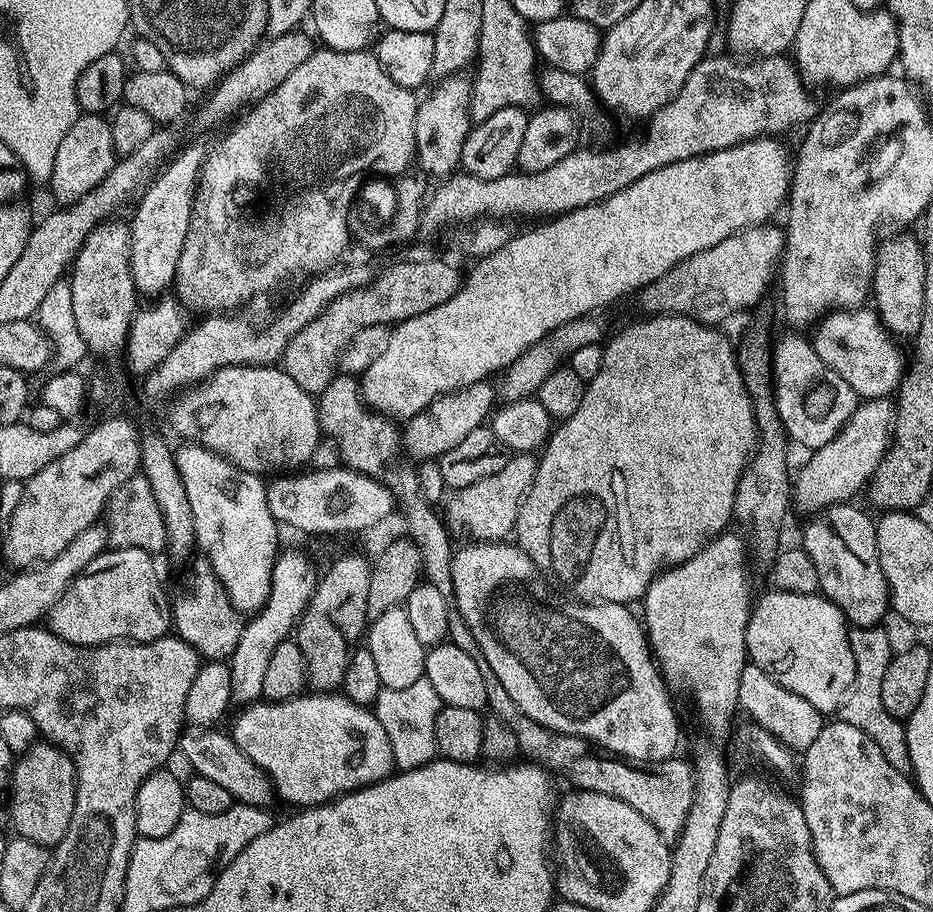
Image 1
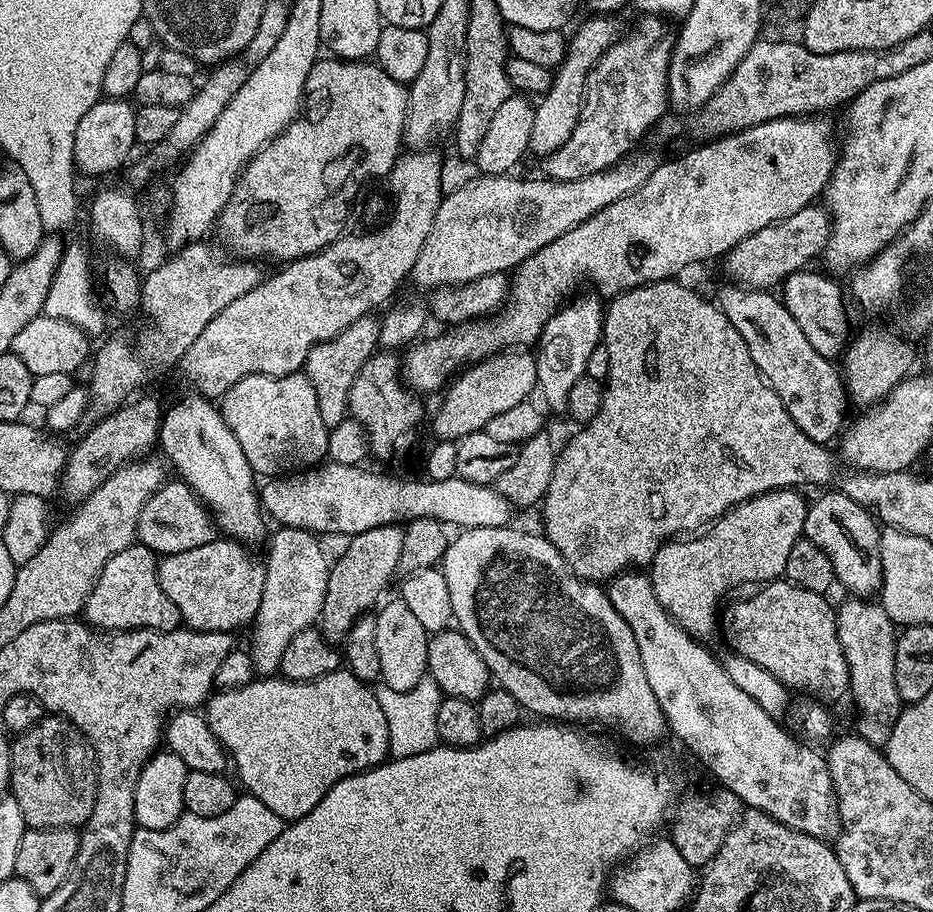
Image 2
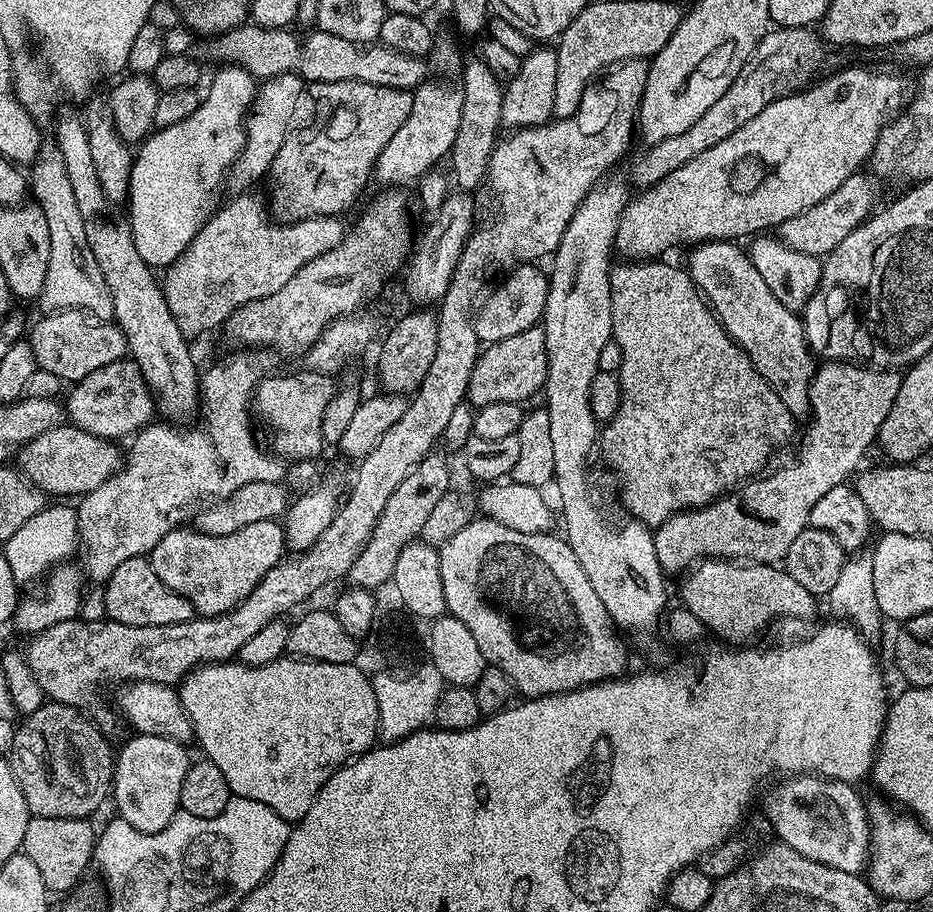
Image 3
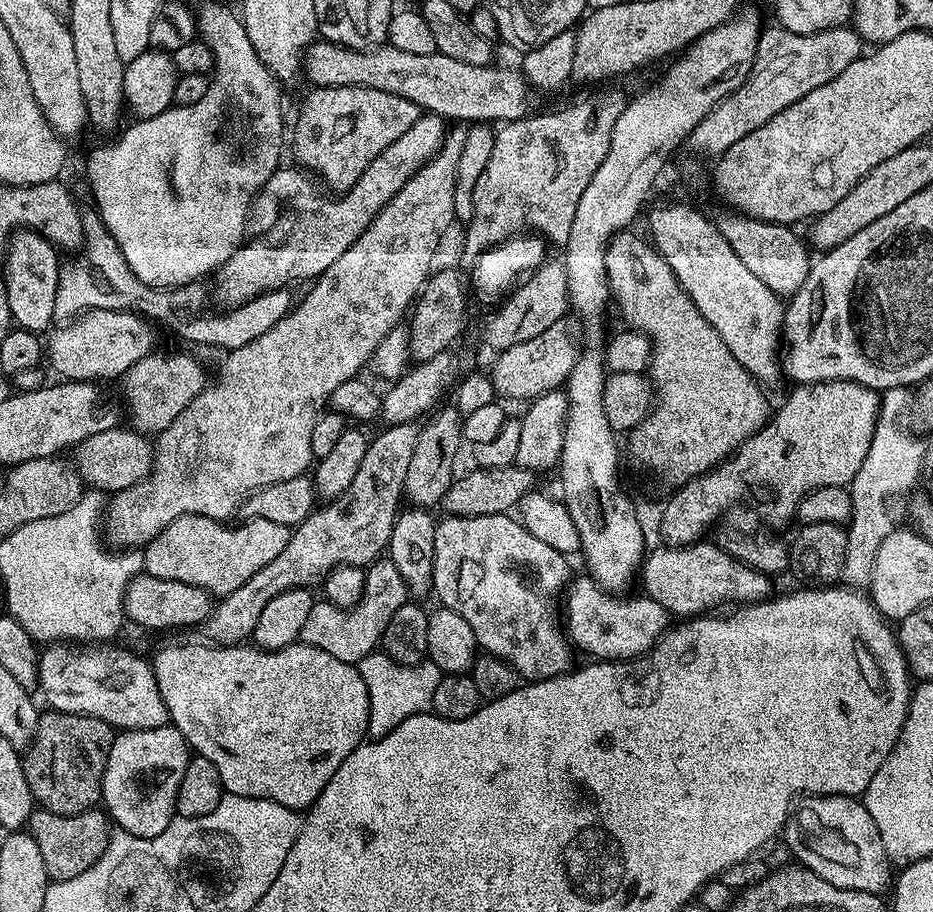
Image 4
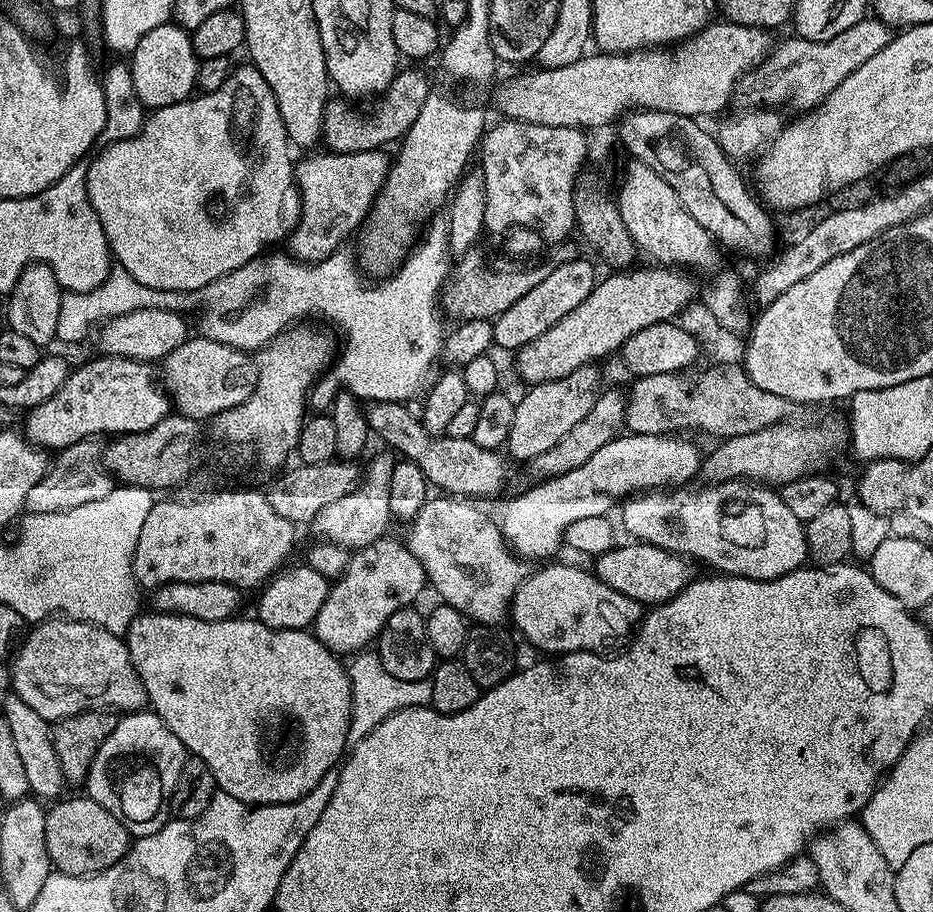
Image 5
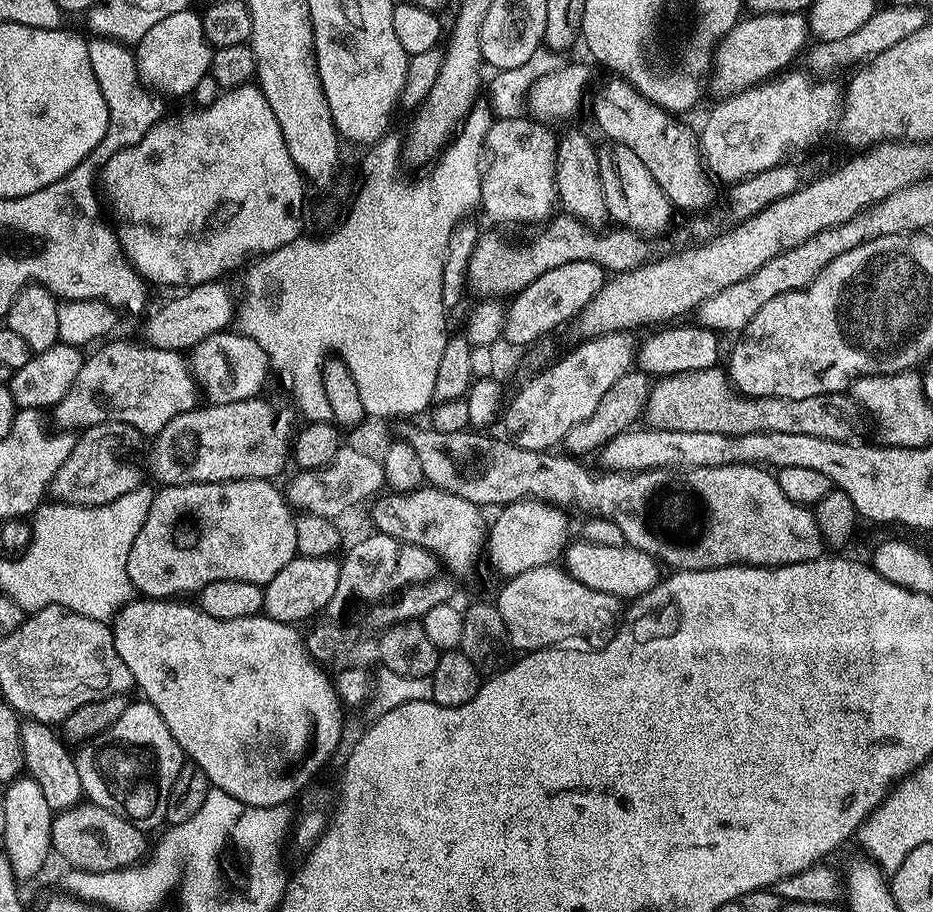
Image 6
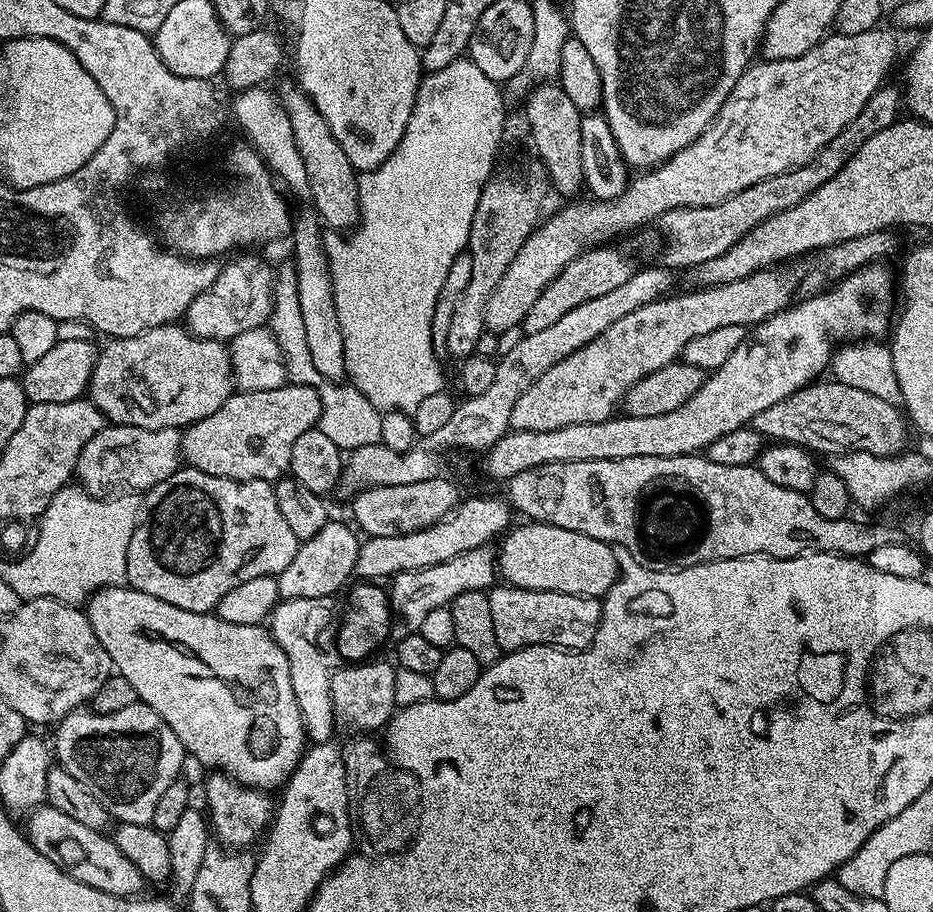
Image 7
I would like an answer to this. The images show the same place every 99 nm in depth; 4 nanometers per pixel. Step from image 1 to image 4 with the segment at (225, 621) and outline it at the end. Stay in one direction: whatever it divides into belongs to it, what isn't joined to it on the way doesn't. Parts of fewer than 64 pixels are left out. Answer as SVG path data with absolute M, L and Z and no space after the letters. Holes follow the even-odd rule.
M205 516L178 518L143 549L143 571L154 578L190 582L190 586L198 586L216 598L228 596L254 578L262 566L270 566L282 554L290 535L289 528L278 522L266 522L266 518L254 516L243 522L237 528L228 528L232 526Z

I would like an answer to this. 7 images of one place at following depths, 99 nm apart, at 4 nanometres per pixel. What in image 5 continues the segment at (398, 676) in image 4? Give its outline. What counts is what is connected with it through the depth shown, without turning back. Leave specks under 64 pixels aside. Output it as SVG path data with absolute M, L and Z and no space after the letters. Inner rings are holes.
M361 650L351 657L352 664L347 665L348 681L352 687L352 709L350 710L350 730L348 731L348 743L354 745L374 726L378 726L390 714L394 714L403 708L423 708L432 703L432 681L415 680L414 682L402 682L402 678L394 678L386 666L382 666L380 655L375 650Z

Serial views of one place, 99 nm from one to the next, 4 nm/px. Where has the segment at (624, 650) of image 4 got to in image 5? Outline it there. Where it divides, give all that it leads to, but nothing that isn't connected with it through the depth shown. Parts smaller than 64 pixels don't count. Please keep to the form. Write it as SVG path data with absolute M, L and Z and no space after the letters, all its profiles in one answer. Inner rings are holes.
M548 562L543 566L537 567L540 568L533 571L528 575L525 580L523 580L518 587L516 587L516 593L514 598L510 602L510 624L513 624L530 643L533 644L536 648L541 648L541 653L544 654L563 654L565 652L594 652L597 654L607 653L608 648L615 646L619 640L627 641L629 637L633 635L634 629L639 625L642 619L642 606L636 600L631 600L626 598L626 594L618 594L618 590L614 590L610 586L606 586L598 577L596 577L591 571L583 572L580 568L575 568L572 564L552 564L556 562Z

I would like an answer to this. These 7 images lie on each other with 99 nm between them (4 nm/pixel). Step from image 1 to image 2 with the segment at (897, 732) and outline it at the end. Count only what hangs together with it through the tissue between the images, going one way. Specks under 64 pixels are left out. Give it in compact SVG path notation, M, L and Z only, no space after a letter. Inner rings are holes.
M848 598L844 605L836 608L836 629L838 642L842 646L842 654L848 663L848 683L850 697L856 703L855 735L866 742L877 746L888 743L894 730L894 722L898 722L902 711L902 701L894 682L894 654L896 653L897 625L893 624L890 614L886 614L883 604L872 598Z

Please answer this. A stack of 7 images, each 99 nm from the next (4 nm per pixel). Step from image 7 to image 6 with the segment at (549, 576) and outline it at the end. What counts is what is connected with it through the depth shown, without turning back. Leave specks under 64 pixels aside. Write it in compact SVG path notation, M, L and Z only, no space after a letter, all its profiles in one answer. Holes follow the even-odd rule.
M585 538L579 540L577 544L569 543L563 549L562 561L564 560L563 567L567 575L582 586L590 586L590 590L602 590L602 594L617 598L635 598L655 586L658 579L657 561L642 550L631 546L602 546Z

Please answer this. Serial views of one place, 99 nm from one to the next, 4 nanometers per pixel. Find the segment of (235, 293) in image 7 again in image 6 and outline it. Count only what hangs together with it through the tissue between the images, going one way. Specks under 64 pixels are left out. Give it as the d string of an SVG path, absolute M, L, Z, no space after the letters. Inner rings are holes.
M213 282L211 284L199 284L193 288L181 291L173 300L168 300L152 317L148 320L148 325L145 326L144 332L147 343L153 344L155 348L164 350L174 350L178 353L183 353L184 348L187 350L195 349L198 342L202 342L202 338L210 338L210 334L218 334L225 331L229 327L228 324L233 323L234 317L238 312L238 304L235 300L232 301L232 292L224 285L224 282Z

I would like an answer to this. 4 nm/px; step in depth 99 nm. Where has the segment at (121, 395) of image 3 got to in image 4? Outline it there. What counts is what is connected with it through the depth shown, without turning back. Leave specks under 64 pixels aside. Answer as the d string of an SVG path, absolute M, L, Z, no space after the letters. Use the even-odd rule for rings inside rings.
M160 350L153 351L151 356L134 362L131 370L122 377L124 392L132 399L131 427L137 432L145 434L159 434L164 432L182 414L198 394L206 386L204 368L192 356L184 352L172 352L163 356Z

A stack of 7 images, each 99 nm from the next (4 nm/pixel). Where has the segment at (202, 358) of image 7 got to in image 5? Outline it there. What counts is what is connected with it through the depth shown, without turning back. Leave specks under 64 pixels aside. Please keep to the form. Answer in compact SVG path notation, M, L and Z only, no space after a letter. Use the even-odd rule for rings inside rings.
M107 354L97 357L97 360L86 361L81 368L73 367L54 398L46 398L46 402L27 409L25 416L28 417L24 420L22 432L29 444L34 444L41 450L59 450L74 446L74 442L101 438L104 435L112 438L125 432L145 432L158 426L158 422L169 416L169 393L162 387L157 369L155 372L151 363Z

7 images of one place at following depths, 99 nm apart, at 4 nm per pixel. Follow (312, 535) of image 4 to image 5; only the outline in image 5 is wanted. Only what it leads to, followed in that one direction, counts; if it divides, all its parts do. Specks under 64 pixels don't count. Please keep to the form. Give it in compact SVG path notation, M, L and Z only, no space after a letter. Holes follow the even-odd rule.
M383 450L365 467L362 479L356 488L346 498L340 498L338 502L332 502L330 506L320 510L311 520L310 528L317 532L317 537L329 540L335 544L341 544L343 548L355 550L370 546L374 541L381 539L388 528L388 523L394 520L394 514L390 510L390 478L394 474L394 466L398 460L391 451Z

